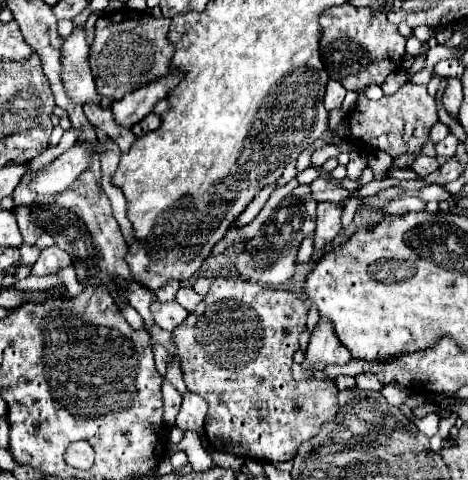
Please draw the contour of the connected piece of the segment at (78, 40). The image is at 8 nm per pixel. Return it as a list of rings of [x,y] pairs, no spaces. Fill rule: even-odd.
[[[74,28],[72,36],[64,40],[62,70],[62,80],[72,100],[100,102],[100,96],[96,94],[96,84],[92,82],[92,72],[88,70],[88,44],[84,28]]]

